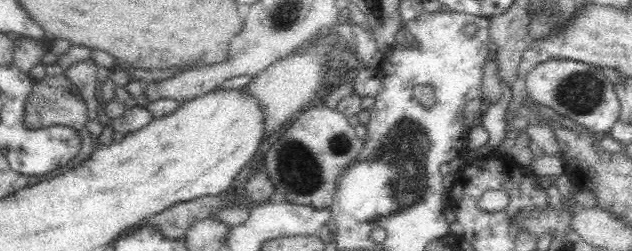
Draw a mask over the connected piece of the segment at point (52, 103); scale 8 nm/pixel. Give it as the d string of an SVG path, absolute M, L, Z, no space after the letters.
M57 74L57 76L47 76L41 84L35 84L27 102L25 102L25 118L23 118L23 126L31 128L31 130L39 130L39 128L47 128L47 126L69 126L73 128L79 136L81 136L81 152L79 156L67 164L65 170L73 170L77 162L85 160L93 150L93 140L89 136L89 132L83 128L85 122L89 120L89 112L87 112L87 102L85 98L81 96L81 92L71 84L71 80L63 74Z

